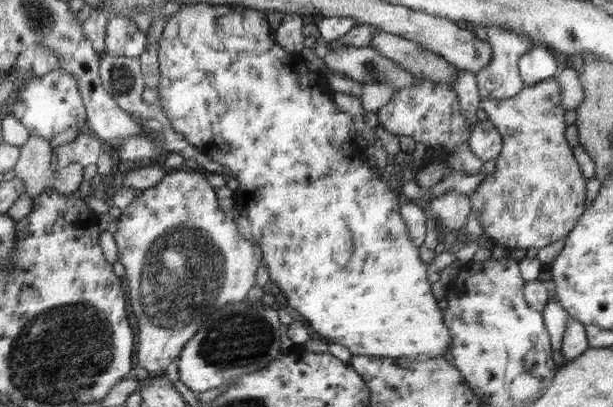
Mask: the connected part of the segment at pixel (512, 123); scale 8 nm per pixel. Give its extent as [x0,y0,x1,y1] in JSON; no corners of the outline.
[468,77,587,249]

